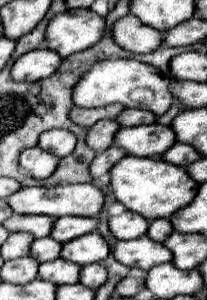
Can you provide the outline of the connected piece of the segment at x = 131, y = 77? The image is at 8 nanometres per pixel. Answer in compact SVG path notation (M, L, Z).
M106 58L92 64L80 80L72 88L72 102L78 108L98 108L108 104L122 104L126 108L142 108L156 116L162 116L168 112L168 108L174 102L174 96L170 92L170 78L162 76L158 68L138 62L134 58Z

